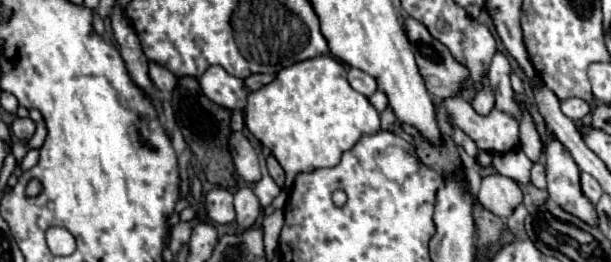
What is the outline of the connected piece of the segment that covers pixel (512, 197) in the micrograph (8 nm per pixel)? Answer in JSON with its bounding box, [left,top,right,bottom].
[476,174,522,218]

